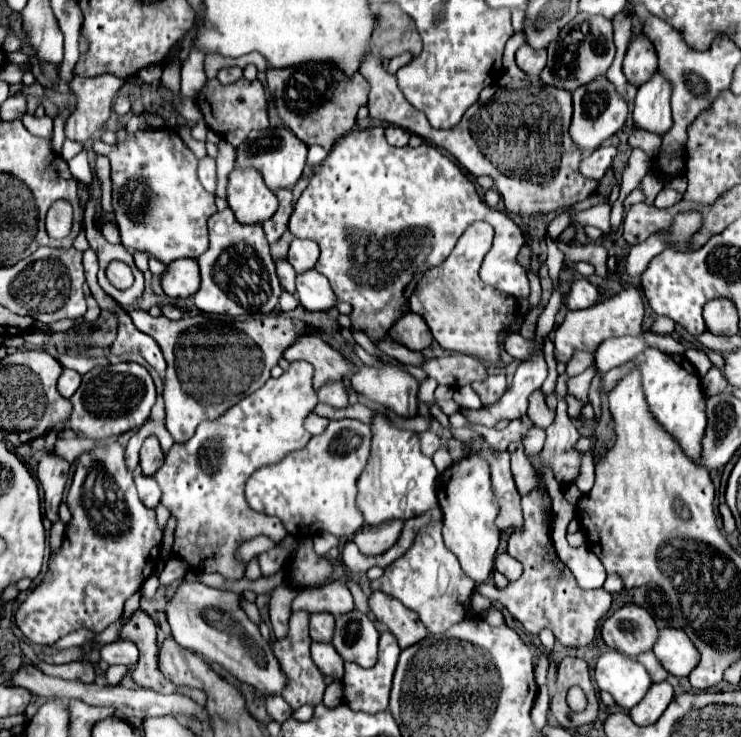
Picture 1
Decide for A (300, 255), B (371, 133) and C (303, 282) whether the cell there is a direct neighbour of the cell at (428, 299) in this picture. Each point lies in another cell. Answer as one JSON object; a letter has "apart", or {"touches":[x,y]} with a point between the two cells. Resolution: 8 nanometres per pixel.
{"A":"apart","B":{"touches":[482,260]},"C":"apart"}

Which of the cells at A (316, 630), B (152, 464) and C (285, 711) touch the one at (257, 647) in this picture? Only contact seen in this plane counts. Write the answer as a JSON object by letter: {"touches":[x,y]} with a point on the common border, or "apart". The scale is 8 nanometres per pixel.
{"A":"apart","B":"apart","C":{"touches":[273,694]}}

